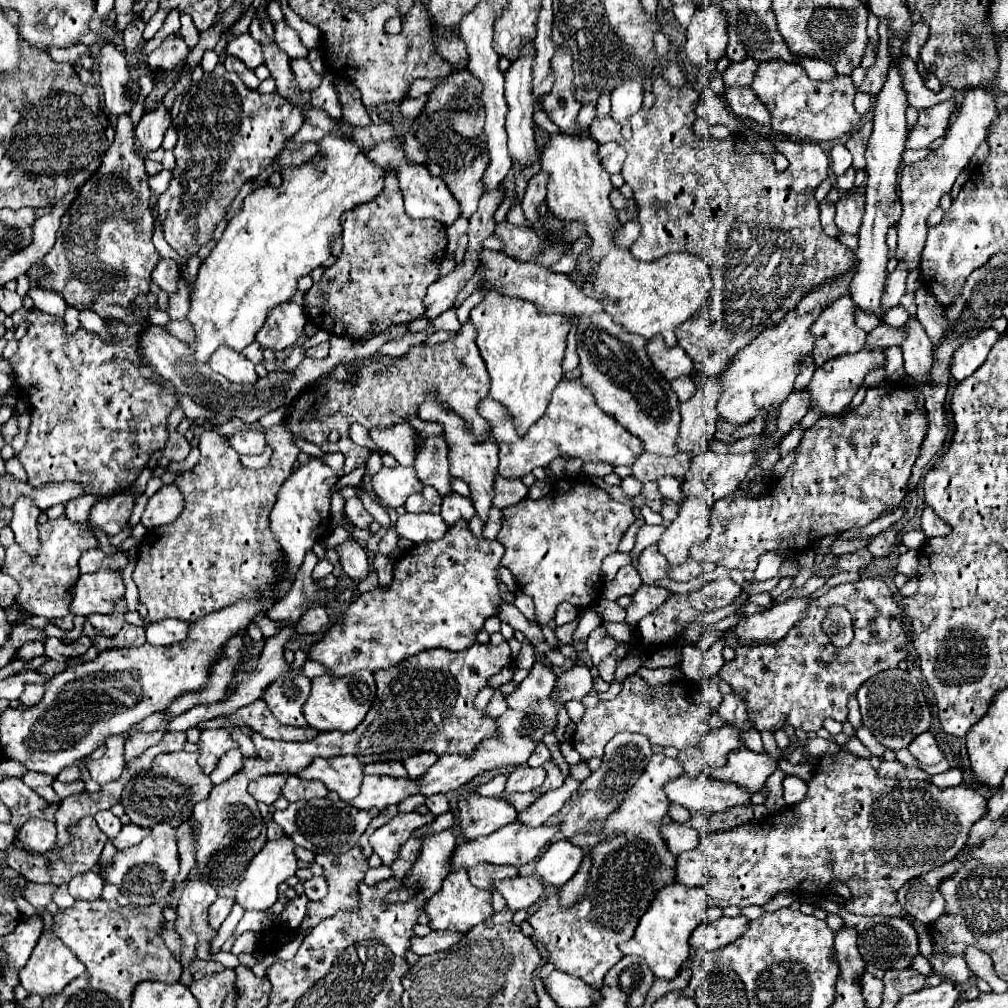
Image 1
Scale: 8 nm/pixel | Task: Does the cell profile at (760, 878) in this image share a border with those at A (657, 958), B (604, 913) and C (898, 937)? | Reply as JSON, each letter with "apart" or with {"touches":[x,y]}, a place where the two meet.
{"A":{"touches":[696,886]},"B":{"touches":[675,867]},"C":{"touches":[871,915]}}

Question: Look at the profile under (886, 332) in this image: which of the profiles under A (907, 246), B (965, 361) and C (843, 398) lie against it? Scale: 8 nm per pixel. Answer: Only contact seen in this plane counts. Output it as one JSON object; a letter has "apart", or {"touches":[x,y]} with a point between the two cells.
{"A":"apart","B":"apart","C":{"touches":[873,350]}}

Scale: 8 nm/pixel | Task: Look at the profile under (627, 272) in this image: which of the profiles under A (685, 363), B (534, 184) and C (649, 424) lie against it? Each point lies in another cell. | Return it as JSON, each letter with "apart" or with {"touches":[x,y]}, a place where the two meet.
{"A":{"touches":[663,341]},"B":{"touches":[546,182]},"C":{"touches":[623,327]}}

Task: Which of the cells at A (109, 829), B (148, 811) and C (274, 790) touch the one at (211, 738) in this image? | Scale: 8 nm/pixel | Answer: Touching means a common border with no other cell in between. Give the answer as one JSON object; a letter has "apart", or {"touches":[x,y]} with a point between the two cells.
{"A":"apart","B":{"touches":[199,766]},"C":"apart"}

